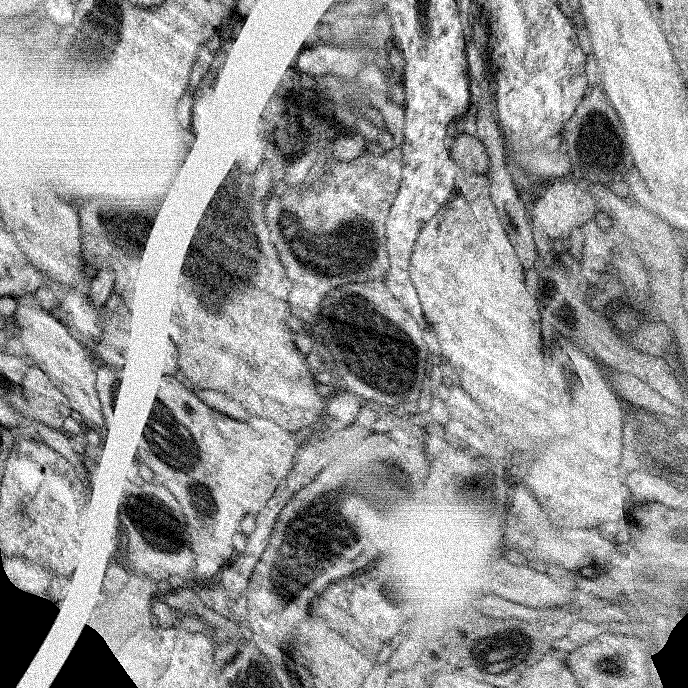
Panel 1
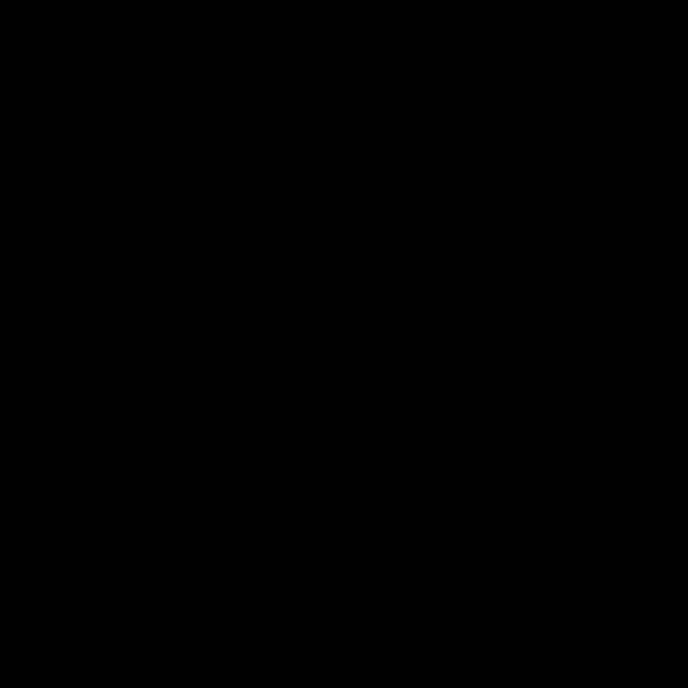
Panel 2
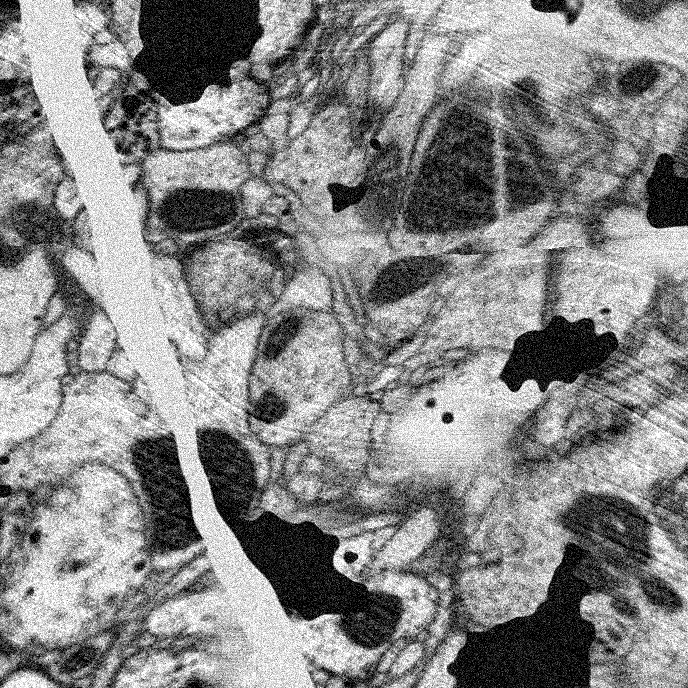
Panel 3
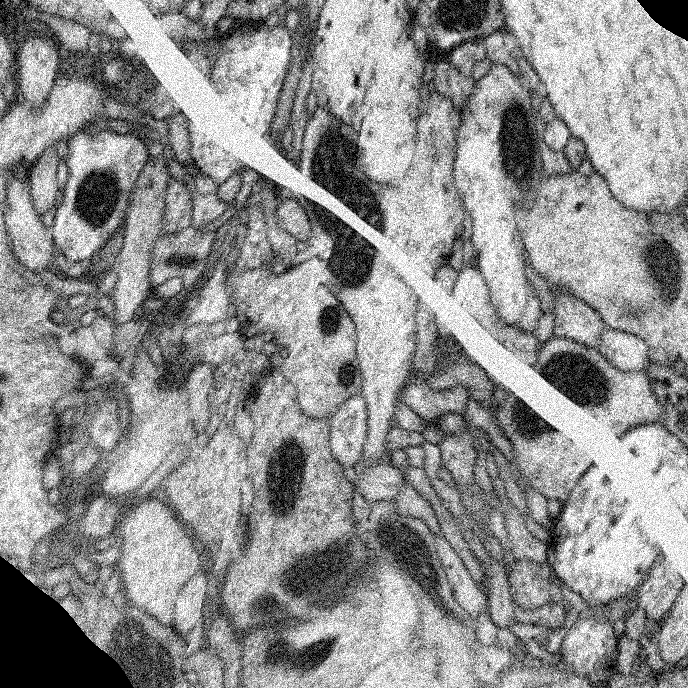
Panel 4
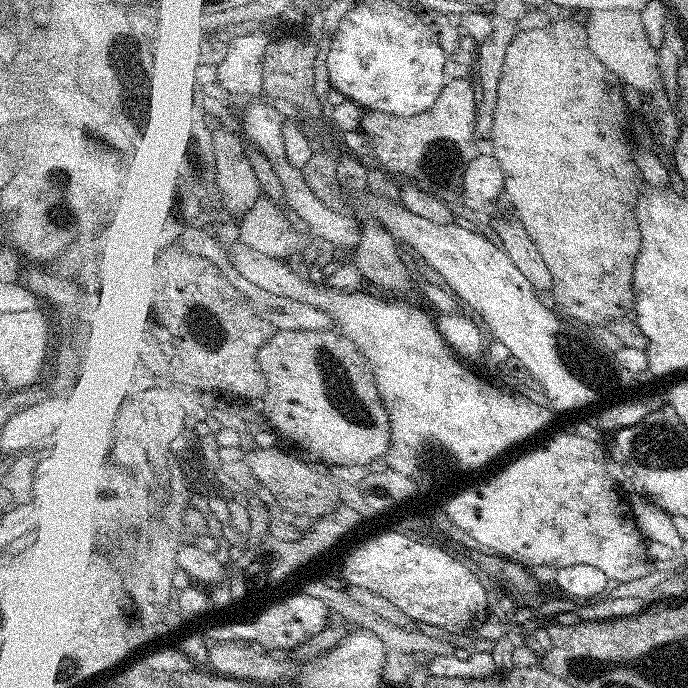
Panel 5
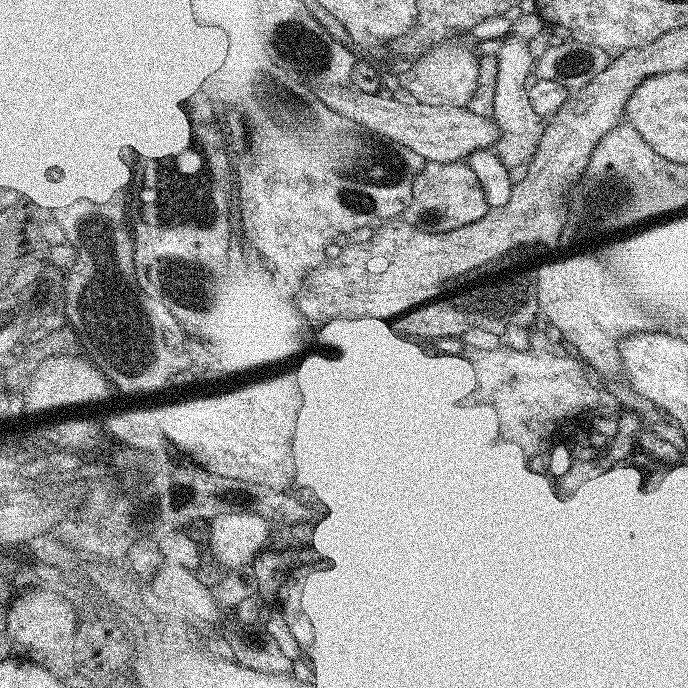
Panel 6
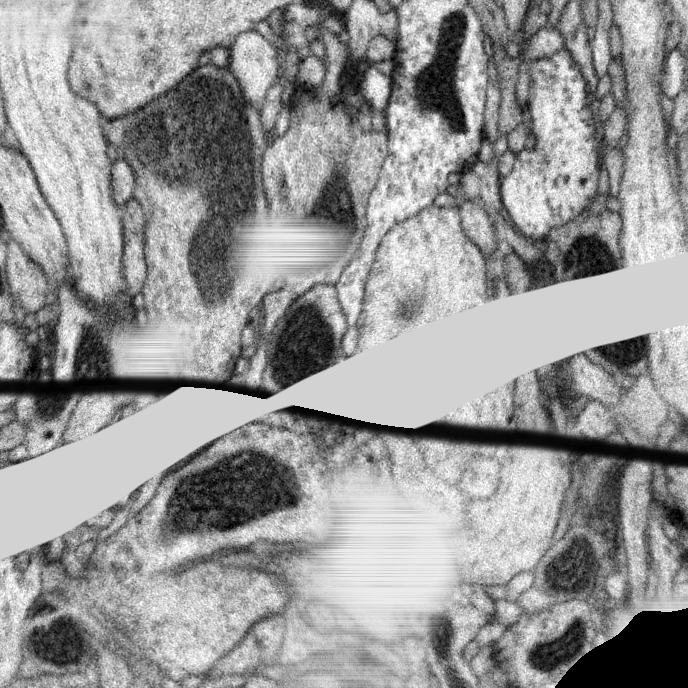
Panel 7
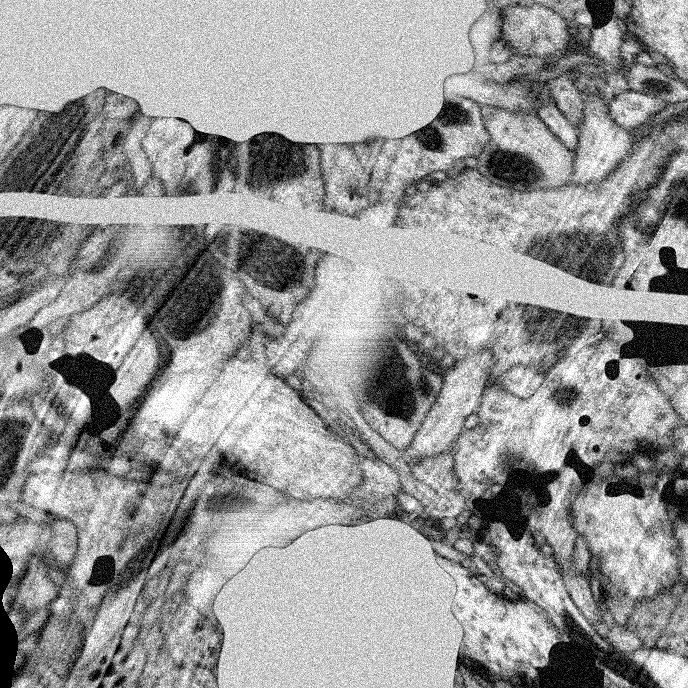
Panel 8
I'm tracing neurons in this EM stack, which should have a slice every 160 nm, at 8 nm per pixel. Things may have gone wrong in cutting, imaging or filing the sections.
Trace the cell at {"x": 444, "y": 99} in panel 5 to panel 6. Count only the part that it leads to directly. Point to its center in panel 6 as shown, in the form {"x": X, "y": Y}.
{"x": 449, "y": 199}

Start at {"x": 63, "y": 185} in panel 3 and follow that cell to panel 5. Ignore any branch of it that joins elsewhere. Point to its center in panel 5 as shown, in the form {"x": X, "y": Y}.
{"x": 485, "y": 178}

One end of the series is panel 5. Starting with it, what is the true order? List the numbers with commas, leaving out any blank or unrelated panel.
5, 4, 3, 8, 6, 1, 7

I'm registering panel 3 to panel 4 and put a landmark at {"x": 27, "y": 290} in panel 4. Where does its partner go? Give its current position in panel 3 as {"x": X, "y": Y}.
{"x": 492, "y": 605}

